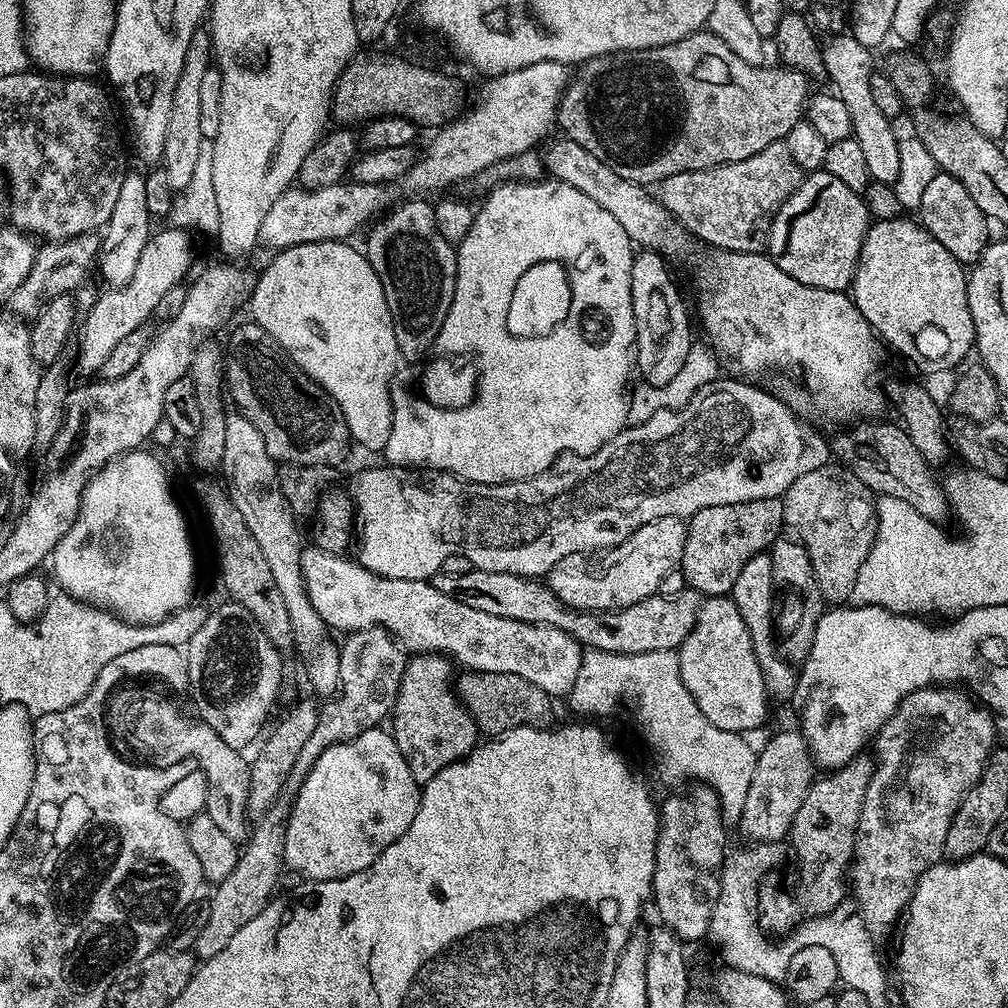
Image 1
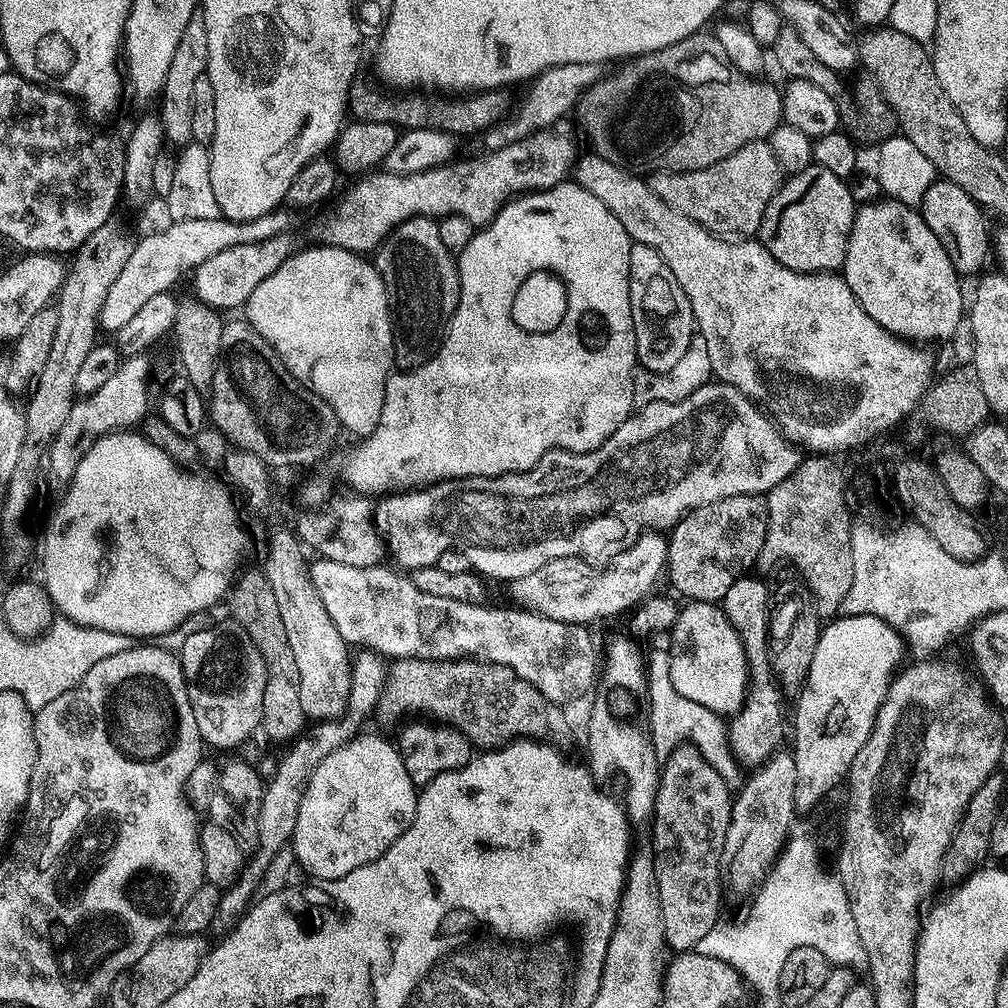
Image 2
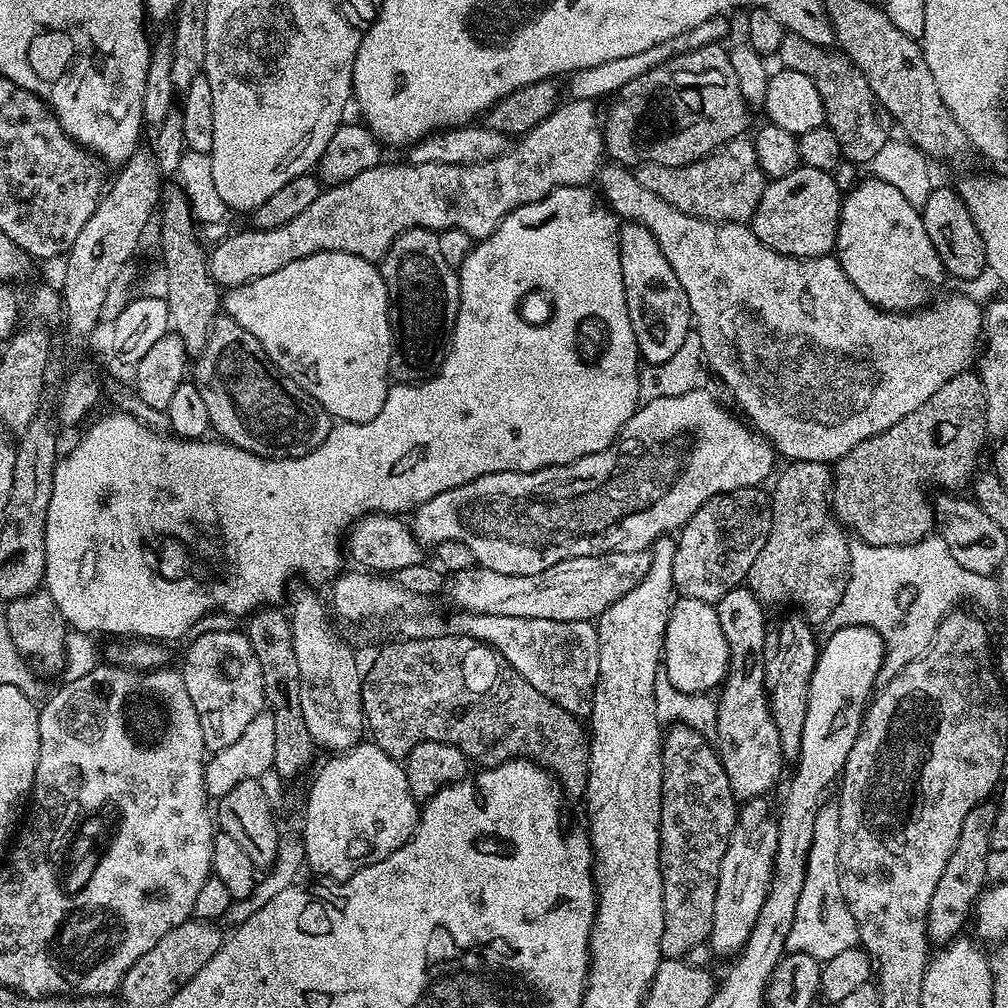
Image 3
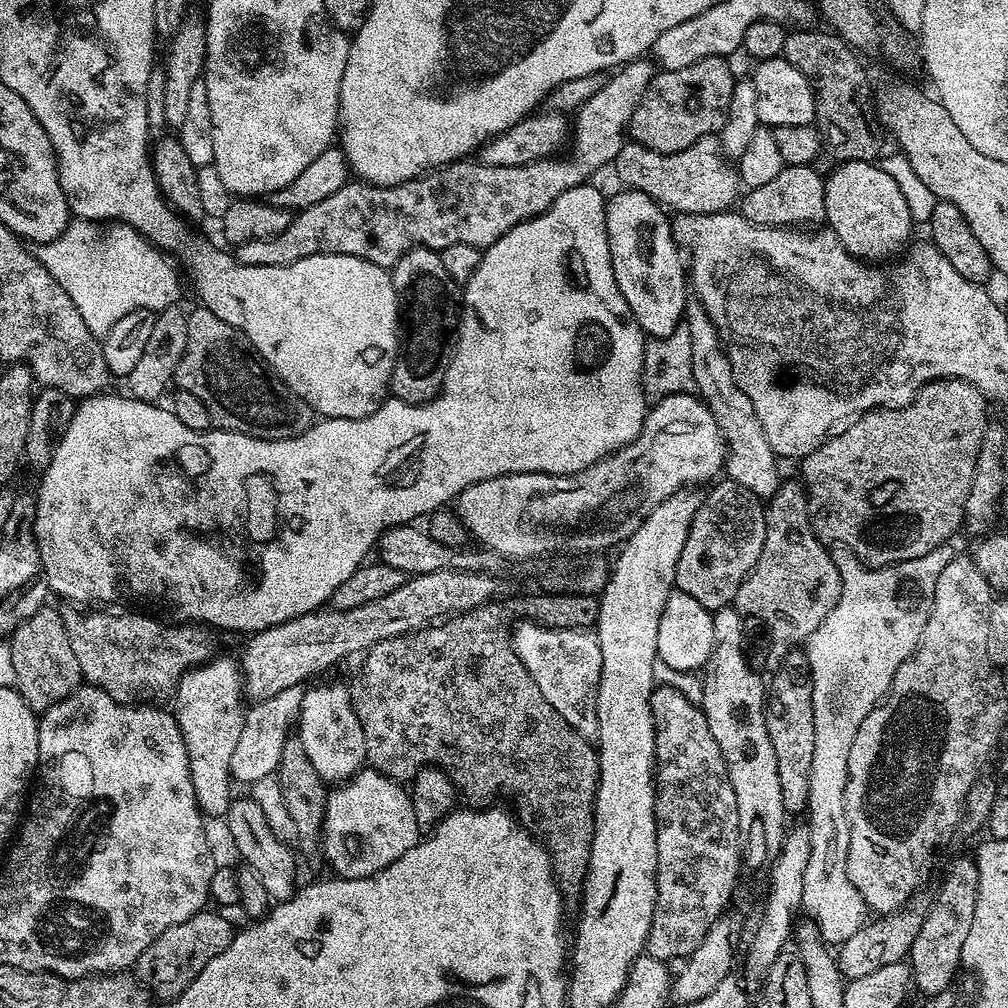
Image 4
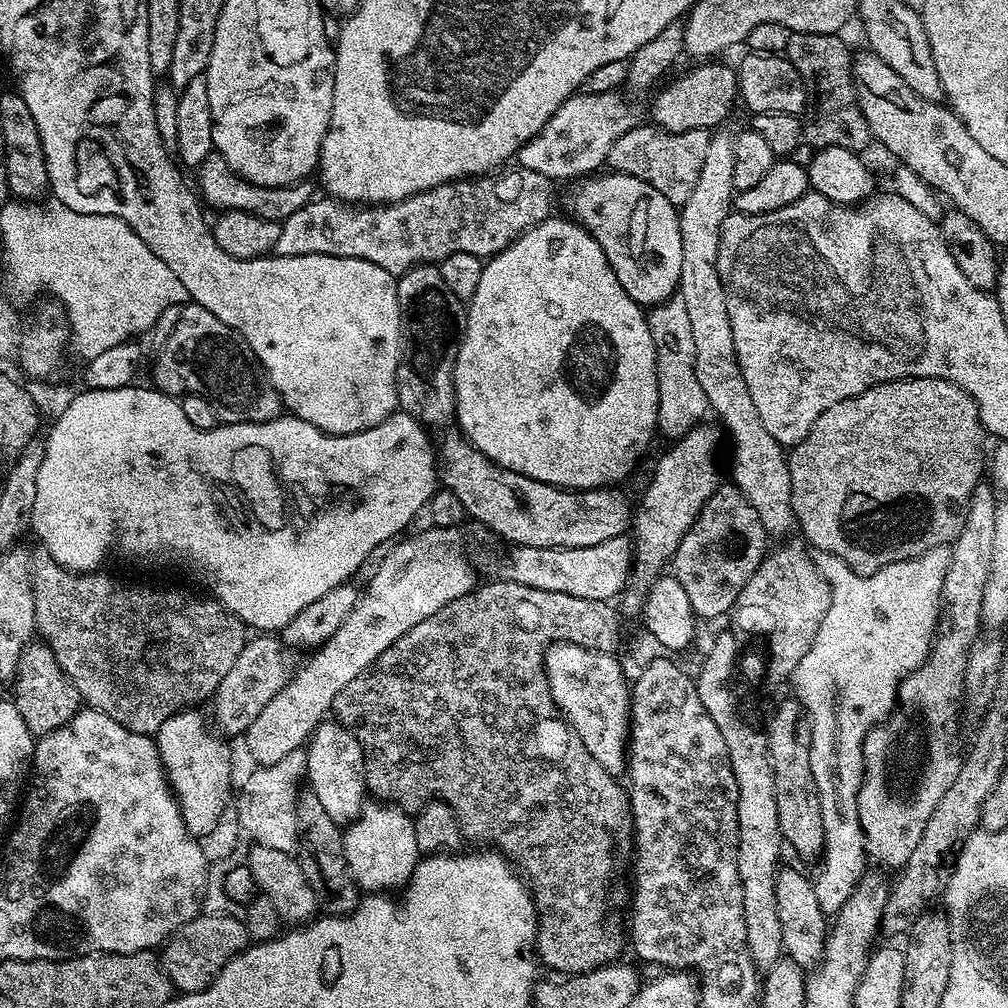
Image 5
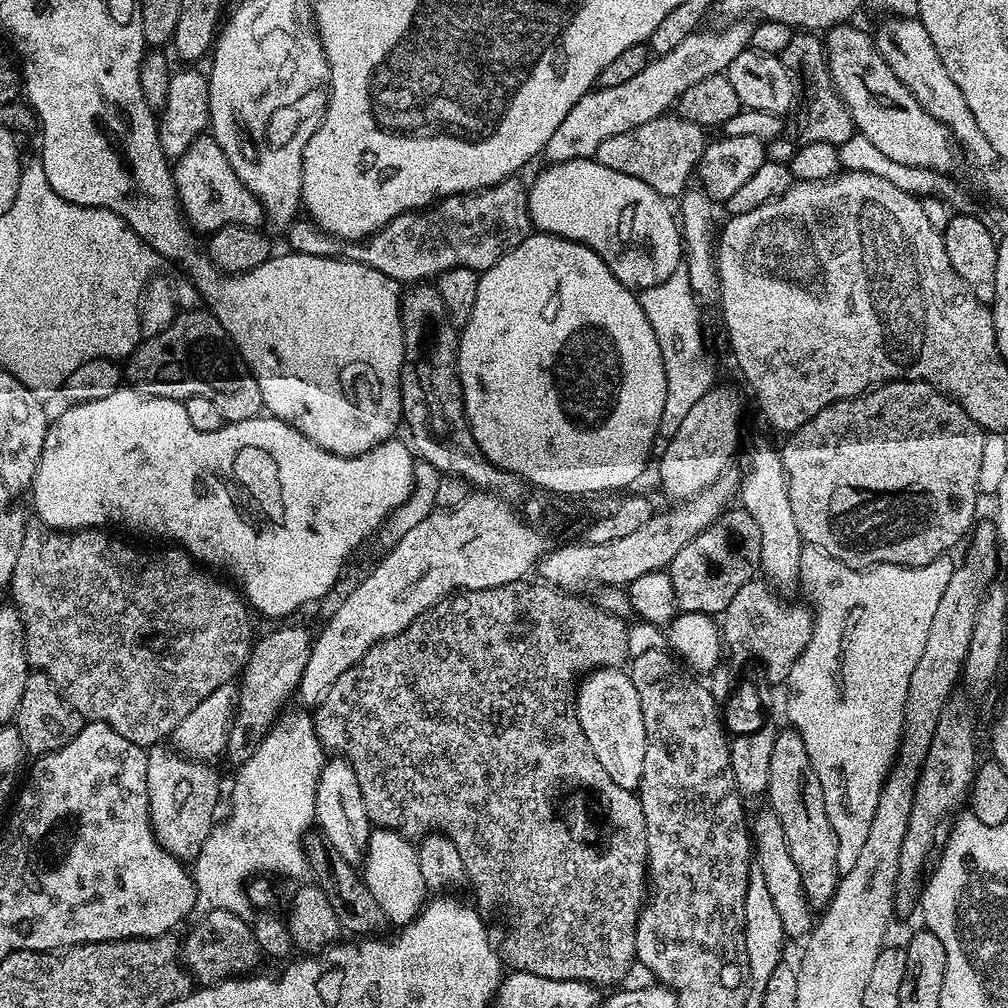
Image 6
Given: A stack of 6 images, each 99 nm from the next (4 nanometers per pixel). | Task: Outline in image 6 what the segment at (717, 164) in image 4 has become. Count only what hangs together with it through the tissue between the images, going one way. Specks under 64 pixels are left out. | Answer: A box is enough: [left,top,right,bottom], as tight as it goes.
[594,114,706,198]

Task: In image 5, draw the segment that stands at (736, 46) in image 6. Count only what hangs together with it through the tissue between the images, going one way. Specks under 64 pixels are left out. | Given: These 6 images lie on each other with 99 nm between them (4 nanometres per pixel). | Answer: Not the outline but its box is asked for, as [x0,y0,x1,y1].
[518,91,641,182]

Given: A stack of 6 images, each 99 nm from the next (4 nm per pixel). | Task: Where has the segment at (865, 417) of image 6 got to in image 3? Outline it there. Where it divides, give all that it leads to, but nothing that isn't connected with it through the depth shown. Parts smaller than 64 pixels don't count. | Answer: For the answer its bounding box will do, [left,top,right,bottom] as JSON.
[830,370,986,546]

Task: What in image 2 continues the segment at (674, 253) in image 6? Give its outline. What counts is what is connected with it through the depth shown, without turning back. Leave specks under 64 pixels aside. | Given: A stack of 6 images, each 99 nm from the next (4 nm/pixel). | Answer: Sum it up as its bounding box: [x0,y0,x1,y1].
[630,258,694,373]

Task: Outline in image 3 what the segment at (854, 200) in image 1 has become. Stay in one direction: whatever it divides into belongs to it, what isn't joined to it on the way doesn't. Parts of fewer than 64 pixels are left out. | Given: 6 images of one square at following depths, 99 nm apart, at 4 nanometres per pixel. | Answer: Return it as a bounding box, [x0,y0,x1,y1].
[750,166,842,260]

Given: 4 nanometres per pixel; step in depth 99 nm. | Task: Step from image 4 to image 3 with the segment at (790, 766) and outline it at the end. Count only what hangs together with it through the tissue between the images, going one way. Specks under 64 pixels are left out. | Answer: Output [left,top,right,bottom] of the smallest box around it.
[764,615,819,762]

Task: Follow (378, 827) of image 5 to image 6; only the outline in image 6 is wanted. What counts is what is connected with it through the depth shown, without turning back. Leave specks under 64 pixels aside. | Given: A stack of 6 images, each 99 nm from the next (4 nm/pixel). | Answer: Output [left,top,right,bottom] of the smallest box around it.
[362,828,426,926]

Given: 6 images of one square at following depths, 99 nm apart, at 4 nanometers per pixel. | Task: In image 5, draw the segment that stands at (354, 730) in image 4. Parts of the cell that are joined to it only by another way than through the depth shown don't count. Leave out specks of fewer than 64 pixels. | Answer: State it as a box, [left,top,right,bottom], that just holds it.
[306,718,366,826]

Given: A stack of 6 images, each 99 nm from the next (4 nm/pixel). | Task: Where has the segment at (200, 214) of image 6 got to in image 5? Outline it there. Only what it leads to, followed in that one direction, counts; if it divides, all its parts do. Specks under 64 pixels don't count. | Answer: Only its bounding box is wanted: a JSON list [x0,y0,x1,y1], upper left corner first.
[198,154,317,221]

